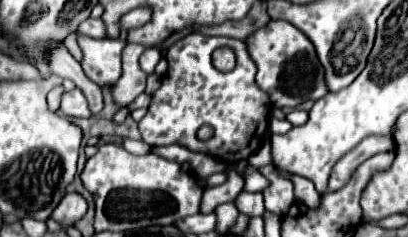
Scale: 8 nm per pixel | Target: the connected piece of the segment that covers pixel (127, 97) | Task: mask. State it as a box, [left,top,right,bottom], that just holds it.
[114,43,148,105]

